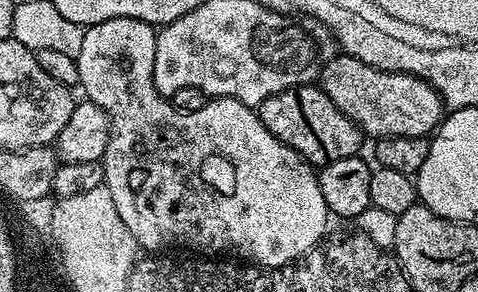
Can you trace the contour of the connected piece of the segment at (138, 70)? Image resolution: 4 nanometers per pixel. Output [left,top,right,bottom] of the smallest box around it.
[77,17,328,269]

